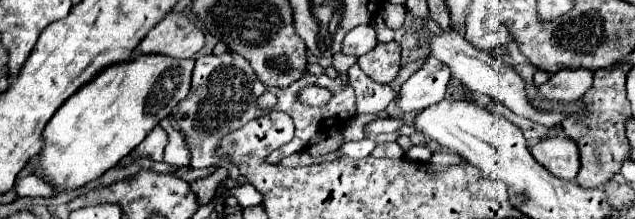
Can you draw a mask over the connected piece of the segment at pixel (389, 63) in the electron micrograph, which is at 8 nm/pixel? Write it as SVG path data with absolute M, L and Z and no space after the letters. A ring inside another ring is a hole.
M379 43L375 49L371 49L367 55L361 55L357 59L363 73L367 73L377 83L391 83L399 71L401 61L401 47L391 43Z

